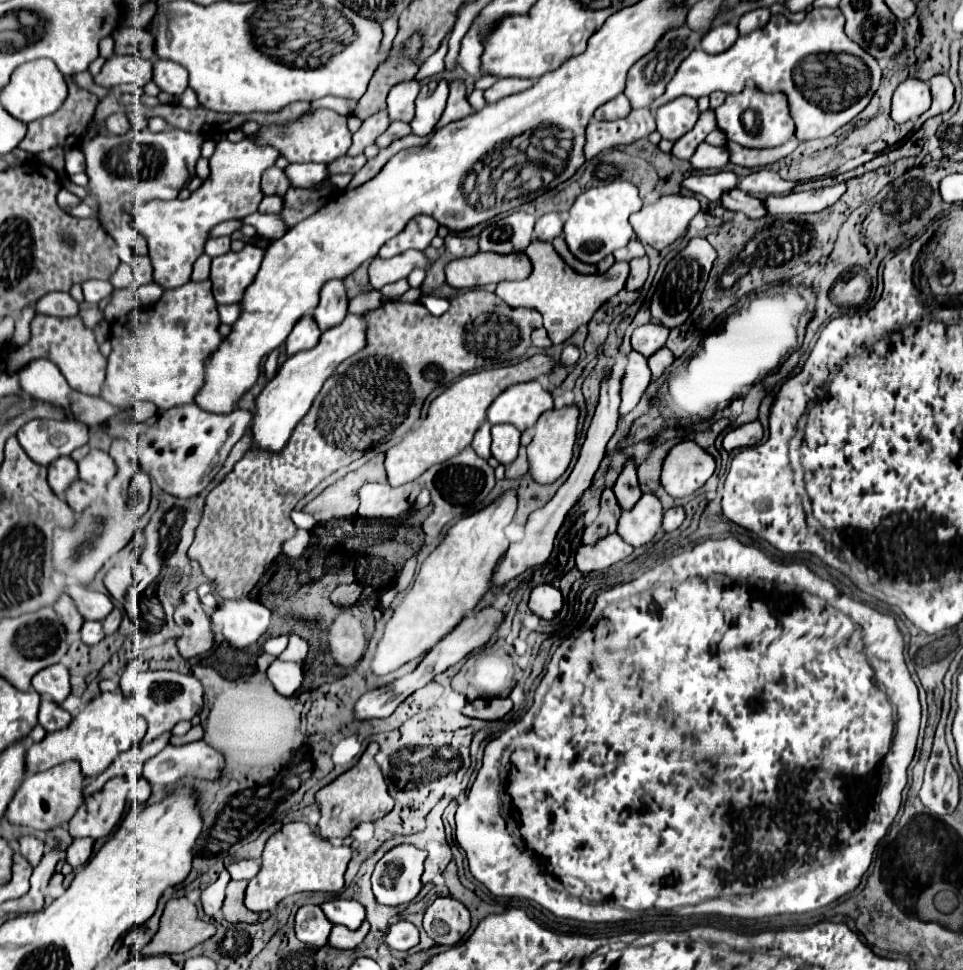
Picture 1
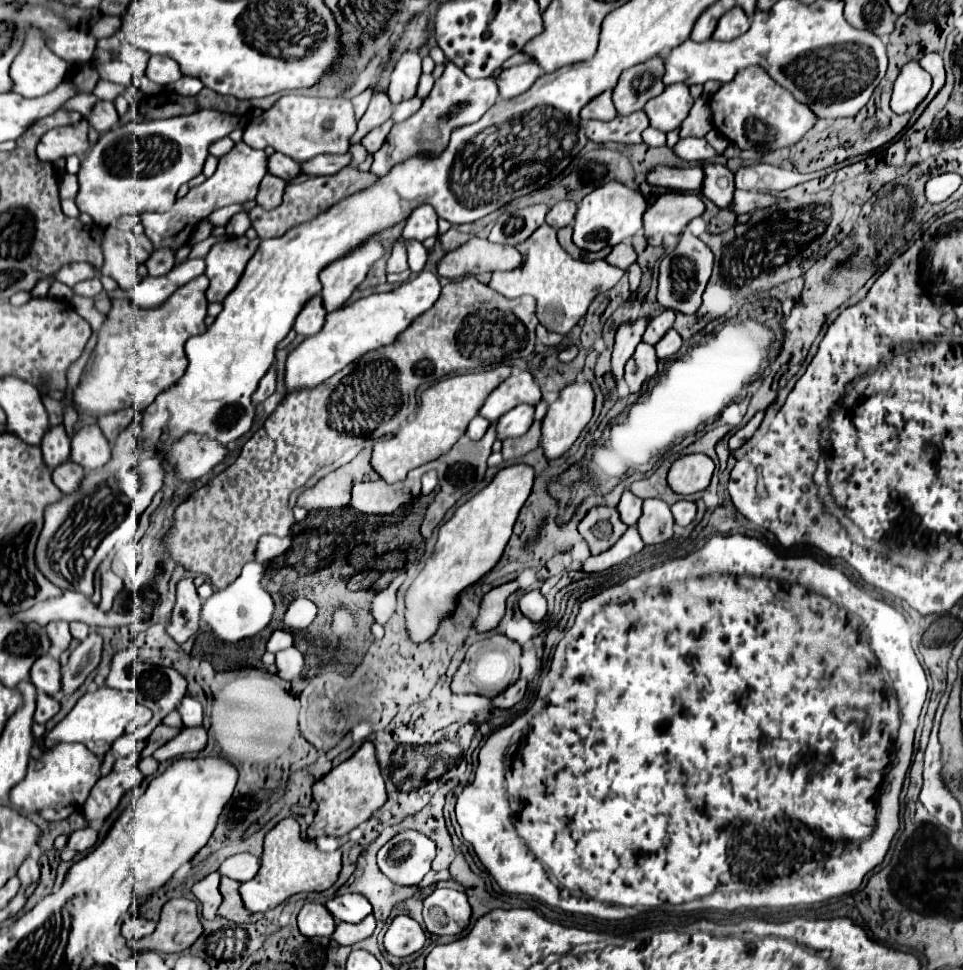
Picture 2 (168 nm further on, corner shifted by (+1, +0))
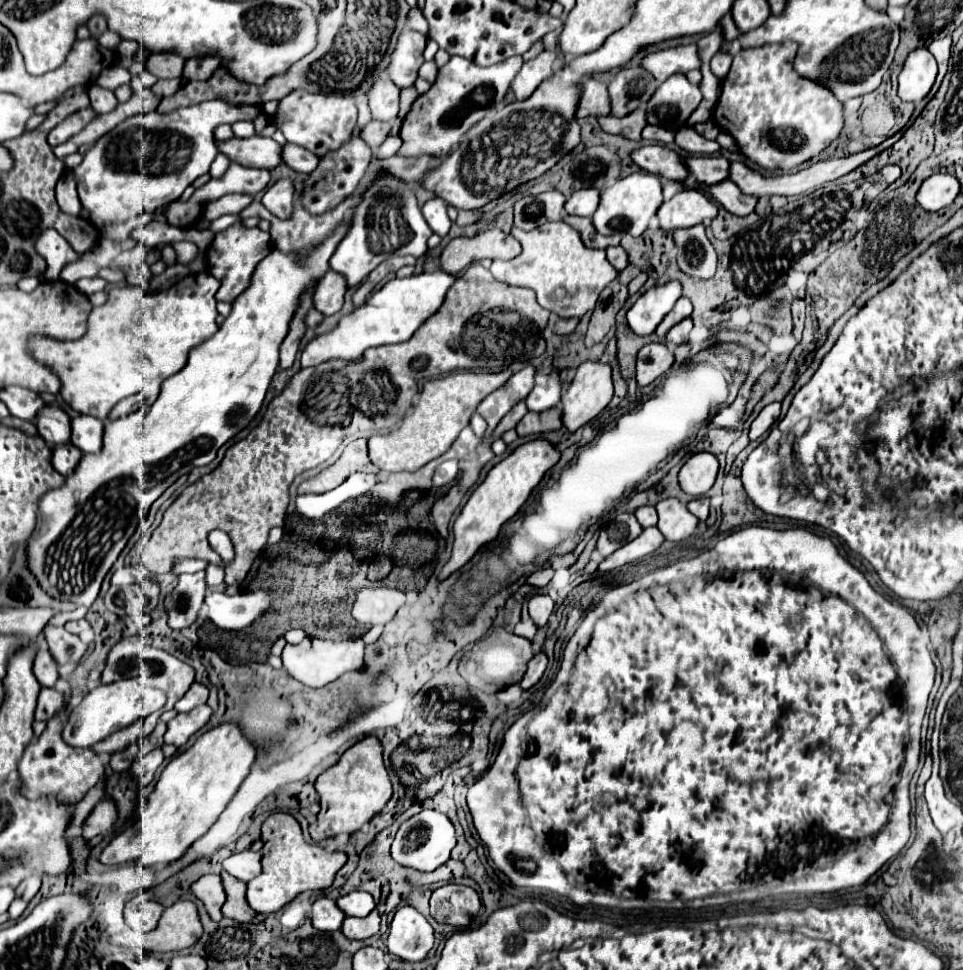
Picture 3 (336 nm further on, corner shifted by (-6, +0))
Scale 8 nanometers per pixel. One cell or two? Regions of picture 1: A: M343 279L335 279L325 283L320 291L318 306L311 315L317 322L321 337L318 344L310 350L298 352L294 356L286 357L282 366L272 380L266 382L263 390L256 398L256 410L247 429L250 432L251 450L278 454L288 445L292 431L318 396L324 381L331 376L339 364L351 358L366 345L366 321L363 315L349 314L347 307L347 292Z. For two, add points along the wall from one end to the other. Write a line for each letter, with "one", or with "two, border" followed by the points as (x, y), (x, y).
A: two, border (348, 312), (336, 325), (331, 325), (321, 333)

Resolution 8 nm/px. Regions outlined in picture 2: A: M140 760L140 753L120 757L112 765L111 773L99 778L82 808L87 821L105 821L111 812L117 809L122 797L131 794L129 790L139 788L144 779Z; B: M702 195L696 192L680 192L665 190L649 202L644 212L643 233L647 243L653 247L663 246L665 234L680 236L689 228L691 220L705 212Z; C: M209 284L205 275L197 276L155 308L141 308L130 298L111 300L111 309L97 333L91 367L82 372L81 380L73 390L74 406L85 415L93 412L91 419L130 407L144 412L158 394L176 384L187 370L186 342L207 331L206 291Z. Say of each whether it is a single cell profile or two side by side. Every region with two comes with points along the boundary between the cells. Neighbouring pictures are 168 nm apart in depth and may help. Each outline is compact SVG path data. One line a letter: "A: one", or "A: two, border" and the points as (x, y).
A: one
B: one
C: one

